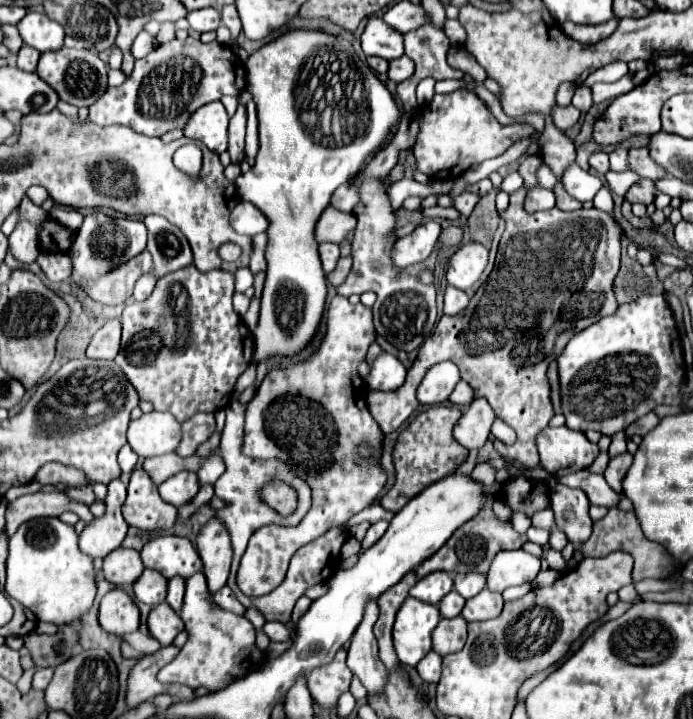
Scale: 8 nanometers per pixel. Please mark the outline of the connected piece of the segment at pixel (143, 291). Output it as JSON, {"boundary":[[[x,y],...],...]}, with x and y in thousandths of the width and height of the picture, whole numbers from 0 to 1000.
{"boundary":[[[216,378],[216,381],[208,381],[199,392],[196,392],[196,401],[193,401],[193,417],[211,417],[216,409],[219,409],[219,403],[222,403],[222,398],[225,398],[225,389],[222,389],[222,381]]]}

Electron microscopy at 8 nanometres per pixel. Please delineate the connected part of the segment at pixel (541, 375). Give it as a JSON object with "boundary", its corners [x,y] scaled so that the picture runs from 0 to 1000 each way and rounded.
{"boundary":[[[778,213],[760,216],[747,235],[758,250],[753,264],[736,270],[736,287],[719,295],[730,309],[730,320],[704,389],[678,414],[672,431],[635,442],[623,467],[606,481],[603,498],[577,542],[540,542],[531,548],[531,570],[554,604],[574,598],[603,567],[597,542],[615,515],[623,506],[649,501],[664,512],[667,529],[681,537],[684,554],[701,554],[716,579],[745,598],[745,618],[719,618],[716,626],[759,651],[776,648],[773,606],[799,579],[788,526],[791,506],[831,462],[840,462],[892,428],[883,395],[892,381],[898,328],[886,303],[860,289],[828,295],[797,289],[762,298],[756,292],[756,264],[776,256],[771,239],[784,223]]]}

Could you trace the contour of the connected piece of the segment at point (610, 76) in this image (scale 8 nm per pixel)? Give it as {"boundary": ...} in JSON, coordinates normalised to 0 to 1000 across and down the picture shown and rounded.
{"boundary":[[[883,86],[883,89],[877,89],[877,92],[872,92],[872,95],[854,100],[854,103],[840,114],[840,120],[854,122],[854,120],[863,117],[863,114],[889,114],[889,111],[895,111],[895,108],[898,108],[900,103],[906,103],[906,100],[906,92],[903,92],[900,86]]]}

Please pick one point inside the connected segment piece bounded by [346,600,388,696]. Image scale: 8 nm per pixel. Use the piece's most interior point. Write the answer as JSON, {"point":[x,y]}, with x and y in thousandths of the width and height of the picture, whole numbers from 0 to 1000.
{"point":[522,917]}

